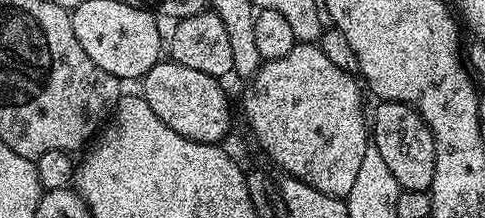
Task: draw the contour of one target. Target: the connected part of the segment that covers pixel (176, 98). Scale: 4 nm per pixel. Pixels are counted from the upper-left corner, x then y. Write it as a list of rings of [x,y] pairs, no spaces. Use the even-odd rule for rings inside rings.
[[[160,59],[141,78],[141,85],[141,96],[153,107],[153,115],[187,141],[213,145],[222,142],[222,137],[230,131],[231,101],[219,86],[222,85],[220,78],[205,75],[205,71],[193,71],[193,67],[181,67],[181,63],[170,59]]]

